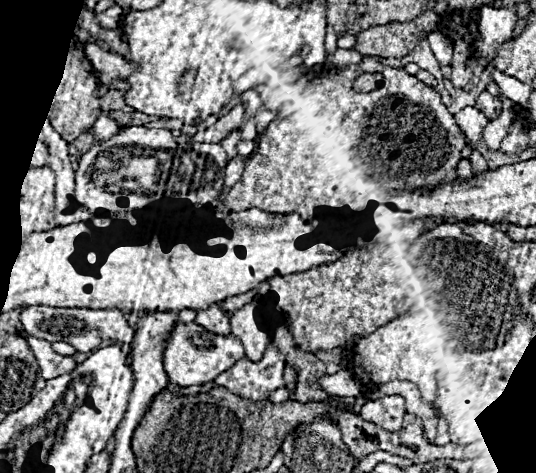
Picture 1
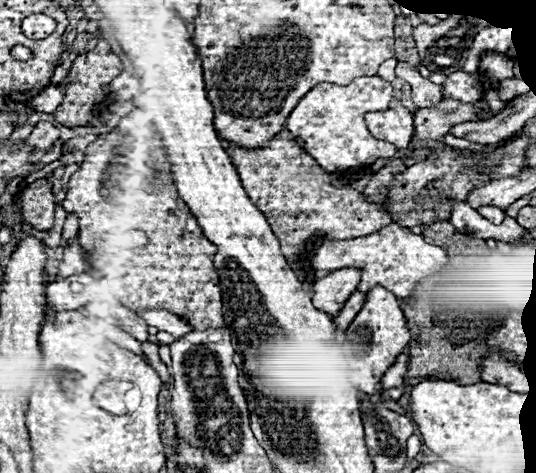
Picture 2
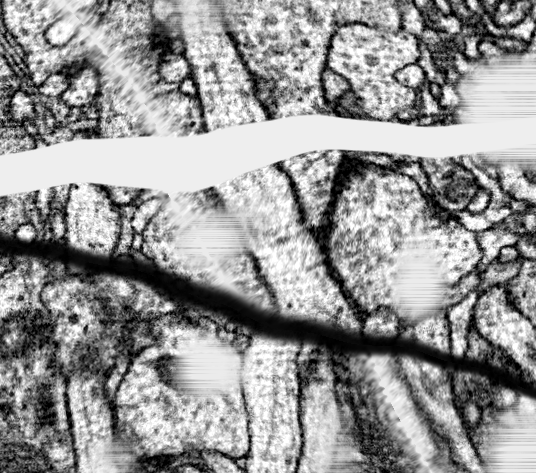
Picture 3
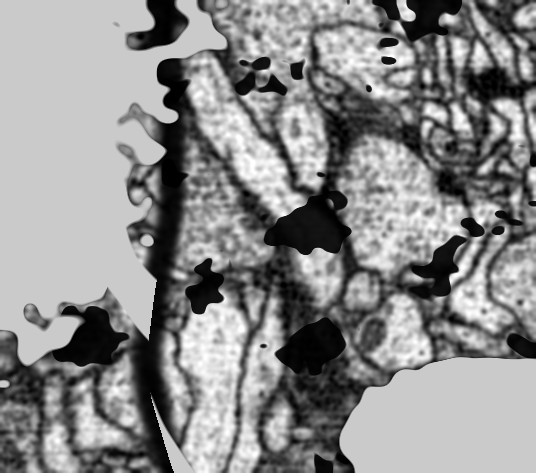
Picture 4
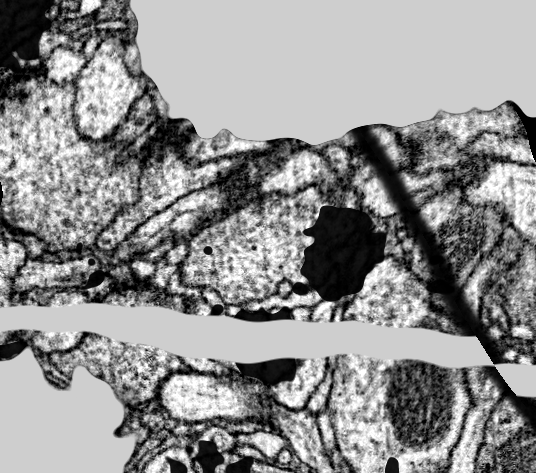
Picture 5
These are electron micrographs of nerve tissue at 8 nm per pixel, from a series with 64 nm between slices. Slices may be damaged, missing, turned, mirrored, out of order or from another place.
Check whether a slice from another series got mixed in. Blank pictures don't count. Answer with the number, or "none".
none

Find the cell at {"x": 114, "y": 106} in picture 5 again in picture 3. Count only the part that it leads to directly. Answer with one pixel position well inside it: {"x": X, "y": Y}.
{"x": 365, "y": 57}

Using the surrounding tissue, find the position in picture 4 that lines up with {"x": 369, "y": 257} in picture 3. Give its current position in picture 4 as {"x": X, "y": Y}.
{"x": 369, "y": 211}

